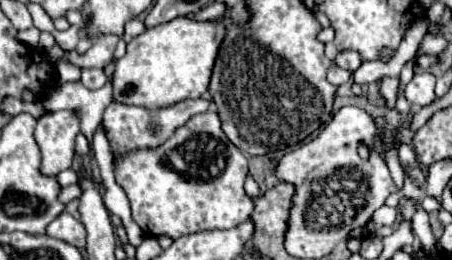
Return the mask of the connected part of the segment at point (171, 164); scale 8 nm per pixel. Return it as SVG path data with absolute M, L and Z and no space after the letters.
M215 111L201 113L193 117L185 127L179 127L165 145L153 151L135 151L123 157L123 161L115 163L115 181L127 193L131 203L131 213L135 223L145 231L147 237L169 235L179 239L187 233L199 231L227 231L249 219L255 203L245 195L243 183L247 175L247 159L245 155L227 139L221 129L219 115Z

